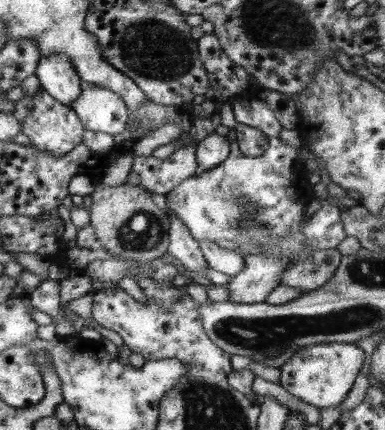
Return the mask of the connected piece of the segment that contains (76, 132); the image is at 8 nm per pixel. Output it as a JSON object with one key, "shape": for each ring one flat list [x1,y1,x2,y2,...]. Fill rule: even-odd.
{"shape":[[42,89,35,96,28,98,28,105,31,113,21,125,21,133,29,138,27,146,40,150,39,152,47,152,51,156,65,156,82,142,86,128,81,119,68,106,61,104]]}

